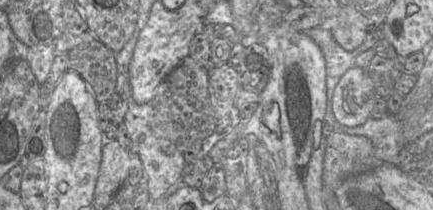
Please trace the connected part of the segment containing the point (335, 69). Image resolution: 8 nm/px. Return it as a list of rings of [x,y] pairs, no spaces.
[[[322,25],[304,32],[321,49],[326,66],[326,113],[332,112],[332,99],[334,90],[344,73],[355,66],[355,58],[358,56],[358,47],[353,51],[342,48],[332,36],[327,27]]]

